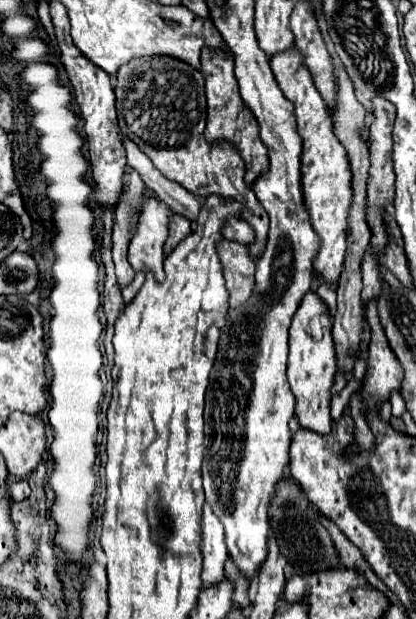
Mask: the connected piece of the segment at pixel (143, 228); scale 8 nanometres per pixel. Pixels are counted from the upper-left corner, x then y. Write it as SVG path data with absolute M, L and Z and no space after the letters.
M147 201L143 207L143 213L139 217L139 227L129 243L129 263L135 271L141 273L153 273L157 283L161 283L165 279L163 275L163 243L167 239L167 221L171 219L169 207L165 203L159 201Z

